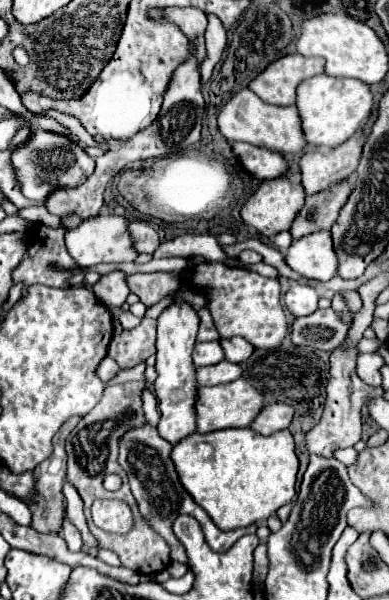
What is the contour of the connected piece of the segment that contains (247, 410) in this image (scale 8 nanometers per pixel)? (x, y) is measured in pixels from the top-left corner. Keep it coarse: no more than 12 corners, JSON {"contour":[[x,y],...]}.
{"contour":[[243,379],[201,387],[197,431],[249,427],[263,397]]}

